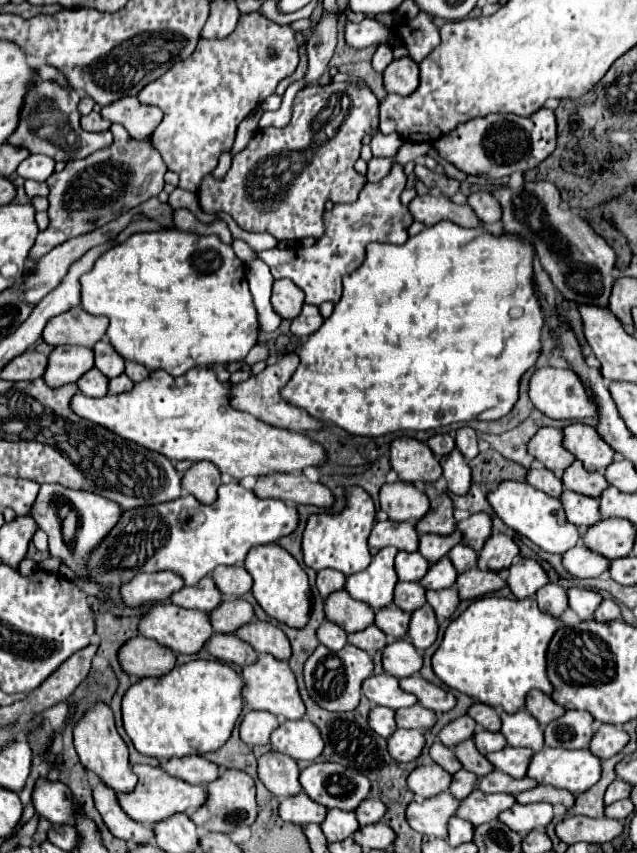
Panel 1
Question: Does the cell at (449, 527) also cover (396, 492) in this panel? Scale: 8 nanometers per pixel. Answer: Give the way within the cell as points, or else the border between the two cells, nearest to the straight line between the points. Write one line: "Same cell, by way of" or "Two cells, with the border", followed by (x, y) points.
Two cells, with the border (416, 522), (423, 520), (423, 517), (426, 517), (426, 514), (430, 512), (430, 499), (429, 497), (427, 497), (427, 494), (424, 491)

